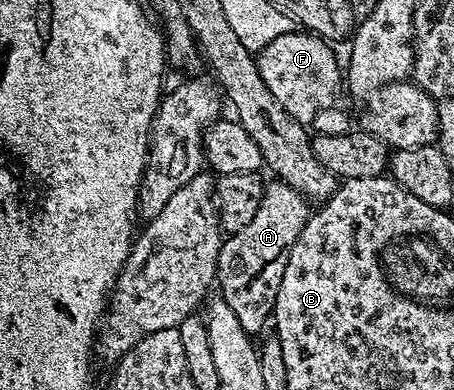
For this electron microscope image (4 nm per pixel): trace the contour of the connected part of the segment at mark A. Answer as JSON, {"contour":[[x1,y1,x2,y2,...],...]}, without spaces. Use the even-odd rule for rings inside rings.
{"contour":[[270,180,266,182,266,192,256,216,223,241,218,257,216,286,222,289,219,290,221,298,228,308,232,308,232,312,236,312,236,320,240,320,247,334,258,336,271,321,276,296,280,292,280,280,284,280,284,268,288,268,292,244,300,236,311,213,312,206,306,195,287,182]]}

